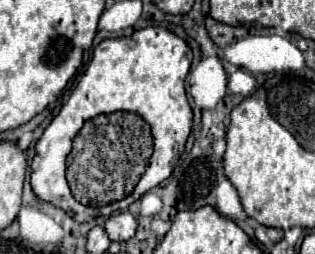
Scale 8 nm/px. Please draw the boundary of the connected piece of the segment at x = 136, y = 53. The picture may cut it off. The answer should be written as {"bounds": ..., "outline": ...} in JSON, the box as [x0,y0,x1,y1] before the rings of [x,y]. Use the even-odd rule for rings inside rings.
{"bounds":[30,26,192,222],"outline":[[[158,26],[138,30],[126,38],[102,40],[94,48],[92,60],[72,90],[68,102],[60,108],[58,116],[48,124],[36,144],[36,154],[30,164],[30,184],[34,194],[44,202],[62,208],[74,220],[88,222],[96,216],[110,216],[115,211],[126,210],[134,200],[166,180],[172,174],[172,168],[176,166],[192,130],[192,108],[184,90],[190,62],[192,50],[188,44]],[[117,111],[136,113],[150,122],[150,130],[154,130],[154,154],[150,156],[150,166],[146,166],[146,174],[142,174],[134,192],[96,212],[90,206],[78,206],[66,180],[66,159],[74,138],[87,120]]]}

